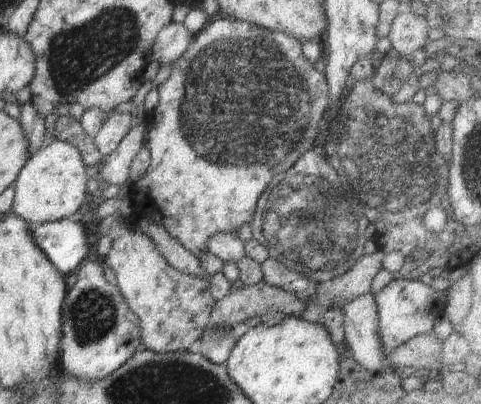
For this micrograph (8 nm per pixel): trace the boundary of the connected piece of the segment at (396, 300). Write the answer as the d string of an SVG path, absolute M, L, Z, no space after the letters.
M391 280L375 296L378 315L378 336L382 343L383 353L393 351L398 345L419 334L433 330L434 323L445 314L447 291L437 291L420 280Z

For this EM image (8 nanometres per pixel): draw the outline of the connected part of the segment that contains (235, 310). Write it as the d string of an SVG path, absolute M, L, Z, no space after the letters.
M262 280L258 284L242 287L241 289L232 288L222 299L215 301L208 327L217 327L218 325L227 327L230 325L234 328L244 320L252 318L252 316L262 316L270 310L286 315L300 316L306 309L306 306L306 301L299 299L294 293Z

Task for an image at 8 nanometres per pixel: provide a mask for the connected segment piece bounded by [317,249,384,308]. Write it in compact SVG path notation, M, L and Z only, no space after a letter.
M378 249L365 254L344 274L319 284L318 302L326 308L337 308L340 303L370 293L372 280L382 268L384 253Z

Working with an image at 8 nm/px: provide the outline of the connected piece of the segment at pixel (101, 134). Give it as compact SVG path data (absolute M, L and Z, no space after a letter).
M113 112L108 115L94 138L96 148L104 158L114 152L122 137L130 130L132 121L132 117L128 113Z

